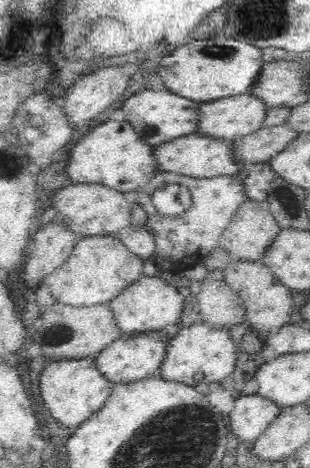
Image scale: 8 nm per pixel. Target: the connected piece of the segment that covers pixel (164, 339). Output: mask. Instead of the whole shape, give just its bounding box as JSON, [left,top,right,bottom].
[95,329,171,382]

